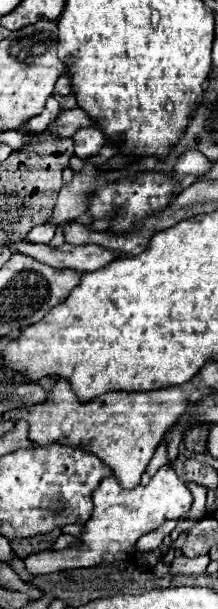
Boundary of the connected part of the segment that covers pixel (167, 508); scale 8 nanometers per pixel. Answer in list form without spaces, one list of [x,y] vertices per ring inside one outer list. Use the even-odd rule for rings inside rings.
[[[164,465],[158,469],[158,473],[150,479],[148,485],[136,485],[134,489],[124,489],[114,477],[102,479],[100,487],[94,491],[94,511],[90,521],[84,527],[84,533],[80,535],[82,545],[80,547],[68,547],[58,553],[34,553],[24,559],[24,567],[32,575],[42,573],[54,573],[60,569],[76,569],[76,567],[92,567],[98,565],[98,561],[116,561],[124,559],[134,551],[134,543],[158,529],[168,519],[182,519],[192,507],[192,493],[186,487],[186,483],[180,481],[180,477],[174,473],[170,465]]]

